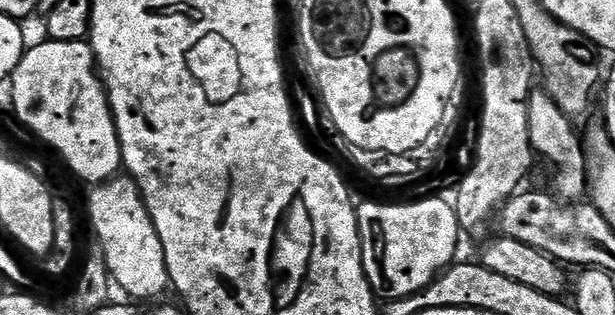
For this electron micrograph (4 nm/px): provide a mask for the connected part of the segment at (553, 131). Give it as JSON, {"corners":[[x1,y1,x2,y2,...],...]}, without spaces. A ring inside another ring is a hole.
{"corners":[[547,90,533,91,528,98,528,129,533,153,556,171,555,195,565,202,576,202,588,191,587,158,584,140,576,133,573,117,567,116,554,102]]}

